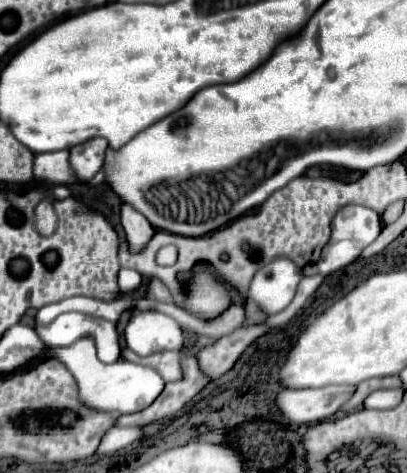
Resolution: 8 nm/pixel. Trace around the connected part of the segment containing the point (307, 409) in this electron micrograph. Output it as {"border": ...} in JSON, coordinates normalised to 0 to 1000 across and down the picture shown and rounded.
{"border":[[[803,816],[769,825],[695,825],[681,841],[700,884],[730,896],[789,892],[813,884],[867,833],[877,816]]]}

